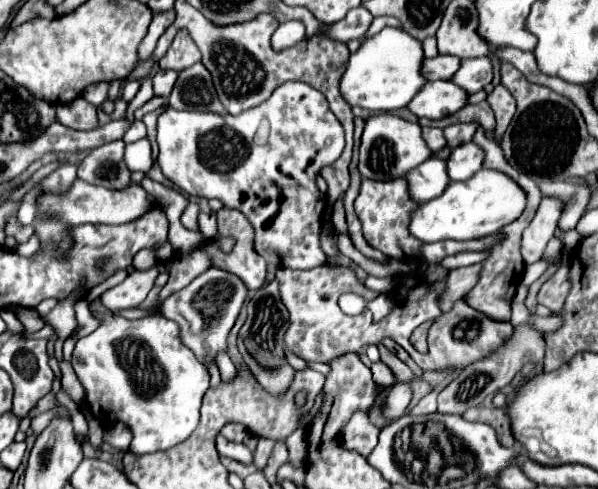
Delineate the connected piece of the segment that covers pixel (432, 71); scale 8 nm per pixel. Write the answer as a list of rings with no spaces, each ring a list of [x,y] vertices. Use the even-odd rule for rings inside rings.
[[[438,55],[434,59],[424,61],[424,73],[428,75],[428,81],[452,79],[458,69],[460,69],[460,59],[454,55]]]

